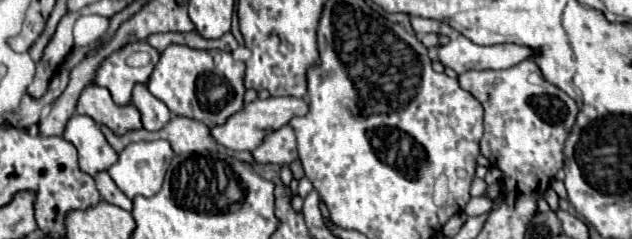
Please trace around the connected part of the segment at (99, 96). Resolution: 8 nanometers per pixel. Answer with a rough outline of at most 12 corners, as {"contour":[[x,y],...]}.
{"contour":[[97,84],[83,90],[77,112],[117,136],[143,128],[135,106],[117,106]]}

